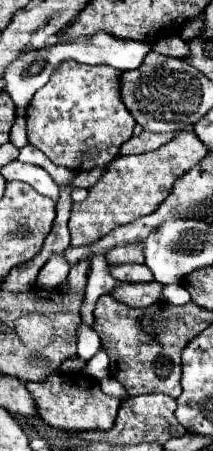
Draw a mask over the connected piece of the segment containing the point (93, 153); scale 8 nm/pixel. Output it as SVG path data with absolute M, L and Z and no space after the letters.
M61 63L27 107L29 143L43 151L53 163L75 171L111 163L135 127L133 115L119 97L119 75L121 71L113 71L107 65Z

